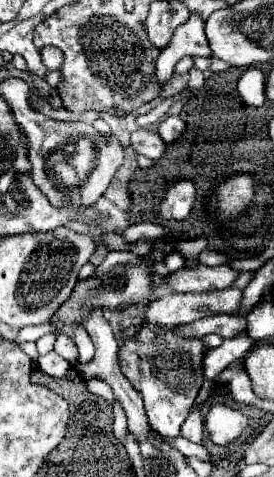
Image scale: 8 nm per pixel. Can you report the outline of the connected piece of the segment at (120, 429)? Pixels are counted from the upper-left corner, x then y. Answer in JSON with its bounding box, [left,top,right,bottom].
[112,401,128,441]

